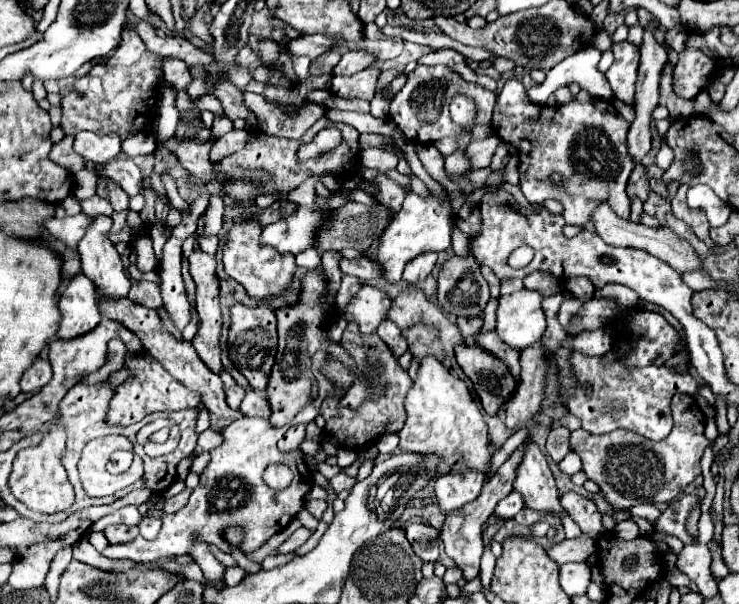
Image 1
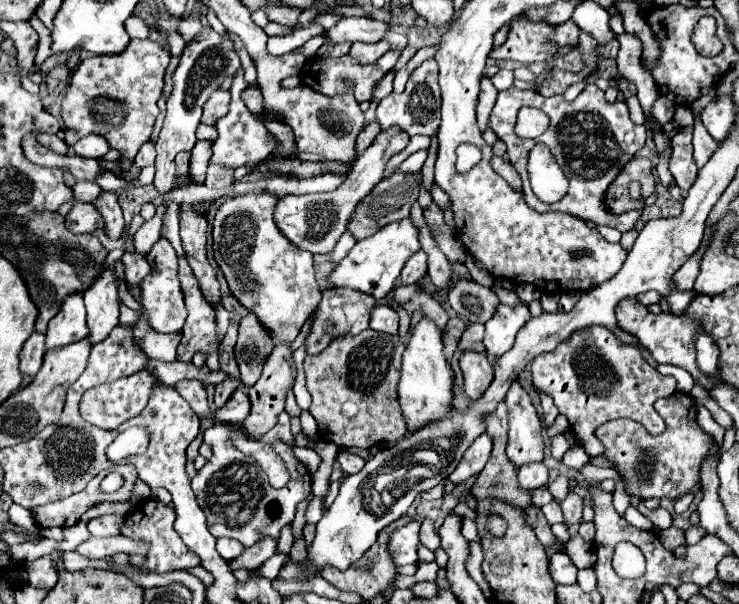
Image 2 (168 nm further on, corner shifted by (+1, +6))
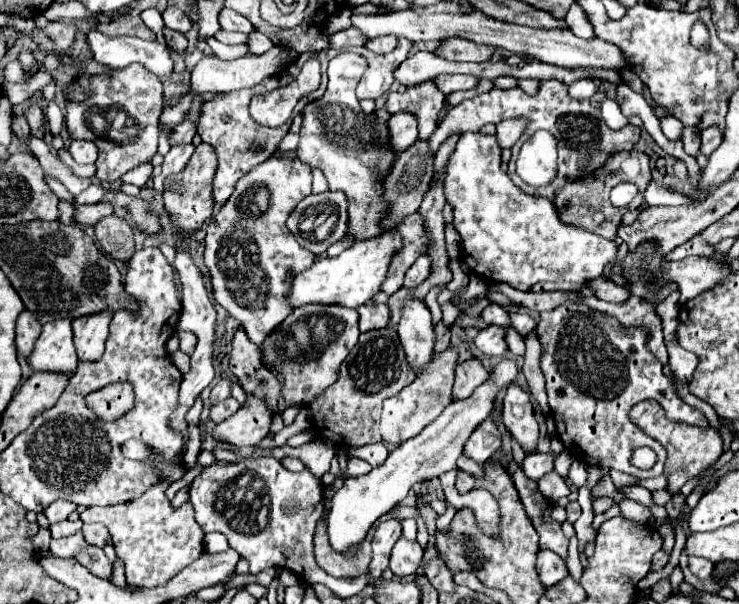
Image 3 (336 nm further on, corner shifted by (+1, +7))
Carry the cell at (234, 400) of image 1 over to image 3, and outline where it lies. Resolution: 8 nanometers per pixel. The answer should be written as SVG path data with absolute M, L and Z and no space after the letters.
M222 379L214 385L212 393L210 393L210 403L216 405L216 403L222 403L224 399L230 397L230 387L232 387L232 381L230 379Z

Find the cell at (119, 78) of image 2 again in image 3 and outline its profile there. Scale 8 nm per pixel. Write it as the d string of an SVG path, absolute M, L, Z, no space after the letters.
M134 63L118 69L114 77L76 77L76 81L86 87L90 97L82 103L66 103L66 127L72 139L86 139L98 147L94 177L112 183L130 169L150 163L158 151L158 125L164 107L160 79Z

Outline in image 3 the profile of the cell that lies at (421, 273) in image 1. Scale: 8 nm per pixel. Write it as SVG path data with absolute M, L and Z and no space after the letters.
M422 255L420 259L416 259L414 265L406 271L404 287L410 287L410 289L418 287L418 285L420 285L420 283L430 275L430 265L432 265L432 261L430 261L428 255Z

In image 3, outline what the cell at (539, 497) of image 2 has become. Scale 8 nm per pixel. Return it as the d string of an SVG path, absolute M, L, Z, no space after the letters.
M462 453L459 459L457 460L457 467L458 469L461 469L476 477L484 476L483 469L473 460L467 458L464 453Z

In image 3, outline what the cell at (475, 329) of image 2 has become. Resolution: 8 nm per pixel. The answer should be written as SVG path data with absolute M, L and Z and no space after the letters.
M448 347L440 355L436 355L430 361L430 367L426 367L422 375L416 375L416 379L406 389L402 389L398 395L384 401L382 419L380 419L380 435L384 443L390 443L390 445L404 443L406 439L418 435L426 425L430 425L442 413L442 409L452 401L450 395L452 395L456 359L458 359L456 349Z

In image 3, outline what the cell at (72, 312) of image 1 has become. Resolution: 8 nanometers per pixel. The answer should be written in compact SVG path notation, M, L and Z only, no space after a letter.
M58 319L42 327L42 335L34 343L34 351L28 357L28 365L34 371L62 373L72 377L78 365L76 349L72 343L72 319Z

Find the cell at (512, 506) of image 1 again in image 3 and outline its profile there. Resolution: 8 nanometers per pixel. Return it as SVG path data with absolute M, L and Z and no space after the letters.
M530 453L524 459L524 473L526 477L538 481L542 475L554 469L554 455L552 453Z

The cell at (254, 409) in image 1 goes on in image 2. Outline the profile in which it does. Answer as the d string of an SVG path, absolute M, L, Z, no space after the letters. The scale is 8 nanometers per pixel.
M236 390L232 394L232 398L220 410L216 410L210 416L200 420L200 428L202 428L202 432L206 432L210 426L214 426L218 422L242 422L242 420L246 420L248 414L250 414L250 398L246 392Z

